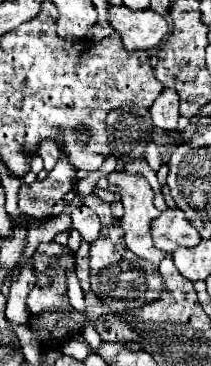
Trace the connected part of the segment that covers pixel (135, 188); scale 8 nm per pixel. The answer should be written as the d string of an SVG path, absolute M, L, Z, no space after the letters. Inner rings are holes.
M125 168L115 170L115 172L109 174L107 178L109 178L109 188L107 188L107 190L121 194L121 202L123 202L123 210L125 210L125 214L123 214L123 218L121 218L121 228L123 228L123 232L125 232L123 238L125 238L127 248L129 248L133 254L137 254L139 258L149 260L149 262L157 268L159 262L163 260L165 252L153 248L151 234L149 234L149 224L151 224L151 220L159 216L159 210L153 206L153 190L151 190L149 182L147 182L141 174L131 174L131 172L127 172Z

